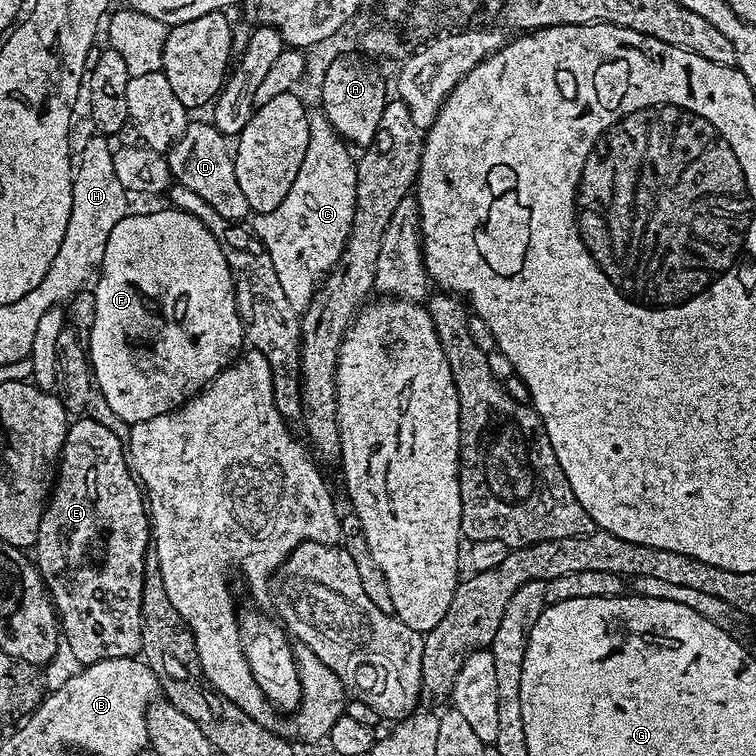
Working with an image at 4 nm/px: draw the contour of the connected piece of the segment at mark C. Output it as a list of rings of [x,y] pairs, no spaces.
[[[323,114],[313,115],[308,121],[310,126],[310,142],[306,146],[306,158],[300,167],[298,178],[294,178],[294,186],[290,186],[290,194],[282,198],[280,205],[269,212],[261,212],[251,221],[250,227],[266,246],[270,254],[270,262],[274,262],[274,271],[278,274],[278,283],[294,306],[297,314],[308,309],[312,297],[316,295],[322,281],[331,272],[340,252],[348,241],[348,231],[356,209],[356,160],[348,153],[349,145],[336,132],[334,126]]]

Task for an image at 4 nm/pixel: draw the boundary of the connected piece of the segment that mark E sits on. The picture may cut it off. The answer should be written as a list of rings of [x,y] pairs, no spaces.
[[[91,418],[73,419],[64,439],[64,449],[60,452],[52,495],[38,526],[34,563],[56,606],[62,636],[83,666],[110,658],[136,656],[140,652],[140,607],[146,579],[144,555],[147,552],[149,555],[150,513],[145,493],[130,467],[125,441],[114,434],[114,430],[106,430],[102,422]]]

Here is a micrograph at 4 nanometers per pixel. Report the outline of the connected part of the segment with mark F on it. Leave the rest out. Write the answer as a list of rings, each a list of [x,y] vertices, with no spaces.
[[[165,206],[161,212],[144,212],[141,216],[129,214],[110,230],[110,242],[106,242],[104,262],[98,269],[98,279],[95,281],[96,309],[94,310],[94,326],[86,333],[87,353],[91,359],[91,373],[99,395],[128,425],[142,422],[146,418],[154,418],[158,414],[171,412],[173,408],[182,407],[192,399],[197,392],[204,391],[218,373],[224,371],[241,355],[245,347],[244,324],[240,313],[236,311],[236,289],[232,282],[232,269],[229,268],[220,243],[210,234],[210,230],[201,220],[178,209]]]

